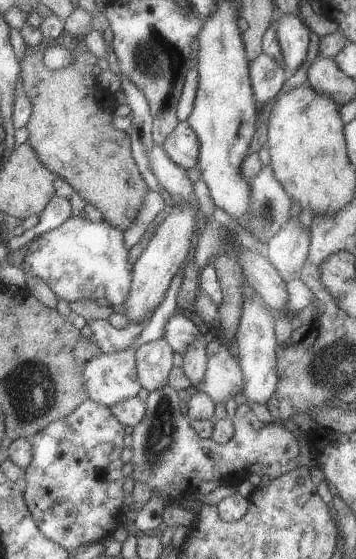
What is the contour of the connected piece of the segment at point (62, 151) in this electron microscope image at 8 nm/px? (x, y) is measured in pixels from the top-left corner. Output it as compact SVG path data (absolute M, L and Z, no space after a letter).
M79 34L76 38L77 58L73 58L71 67L58 70L47 70L43 64L45 48L56 46L58 39L43 37L41 42L33 48L25 46L25 52L19 64L23 94L31 104L31 115L25 126L29 133L27 144L35 152L43 167L63 178L79 198L93 205L101 213L102 220L107 220L108 224L124 232L137 216L149 189L141 179L131 156L128 132L117 130L111 123L118 96L100 88L92 74L96 58L85 47L84 36Z

